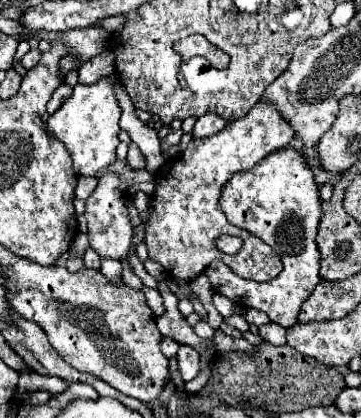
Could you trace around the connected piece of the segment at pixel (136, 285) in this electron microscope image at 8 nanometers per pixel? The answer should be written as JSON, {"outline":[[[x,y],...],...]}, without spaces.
{"outline":[[[125,256],[121,260],[121,263],[123,266],[122,276],[123,276],[124,282],[128,284],[128,286],[134,289],[141,290],[144,287],[144,284],[142,280],[138,276],[136,276],[131,270],[128,264],[127,256]]]}

